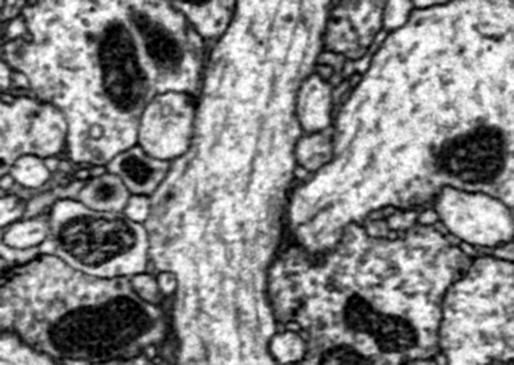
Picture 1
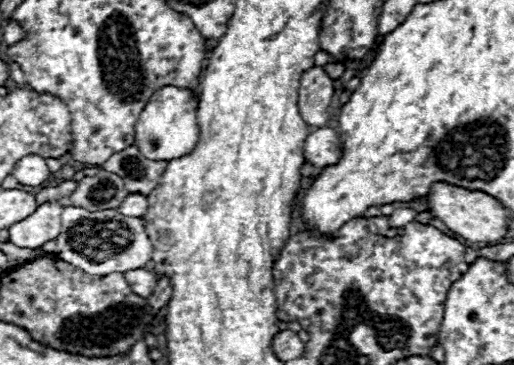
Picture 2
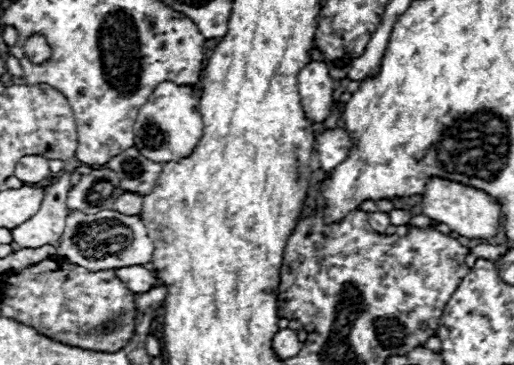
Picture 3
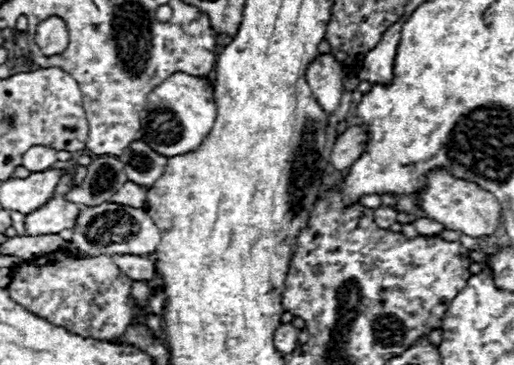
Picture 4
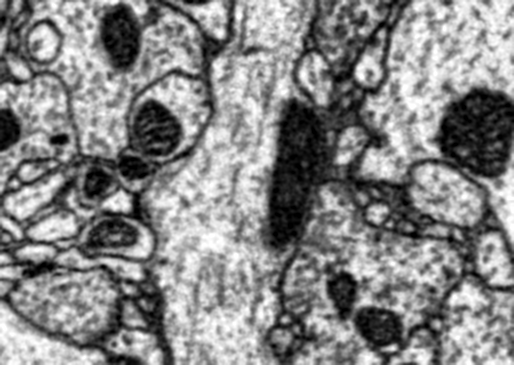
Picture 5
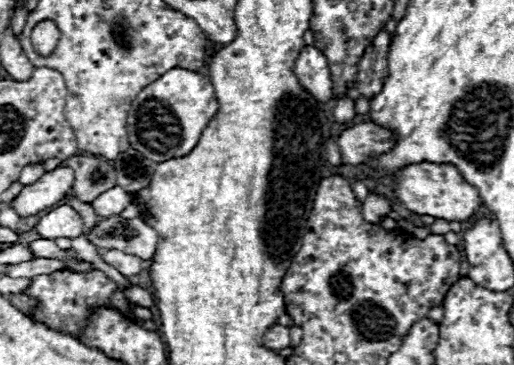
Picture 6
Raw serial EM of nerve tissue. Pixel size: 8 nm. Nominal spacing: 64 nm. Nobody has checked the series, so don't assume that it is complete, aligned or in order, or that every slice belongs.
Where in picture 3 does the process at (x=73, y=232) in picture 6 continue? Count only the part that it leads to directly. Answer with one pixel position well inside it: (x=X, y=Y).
(x=48, y=226)

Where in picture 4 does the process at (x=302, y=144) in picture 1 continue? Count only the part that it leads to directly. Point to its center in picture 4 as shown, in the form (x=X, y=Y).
(x=352, y=142)

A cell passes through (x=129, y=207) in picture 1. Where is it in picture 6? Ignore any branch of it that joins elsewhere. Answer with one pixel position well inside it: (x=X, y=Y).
(x=112, y=203)

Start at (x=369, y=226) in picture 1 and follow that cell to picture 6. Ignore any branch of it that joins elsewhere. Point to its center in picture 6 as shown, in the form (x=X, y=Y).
(x=376, y=208)

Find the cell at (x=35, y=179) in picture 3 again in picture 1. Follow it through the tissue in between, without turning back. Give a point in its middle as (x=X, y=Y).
(x=30, y=172)

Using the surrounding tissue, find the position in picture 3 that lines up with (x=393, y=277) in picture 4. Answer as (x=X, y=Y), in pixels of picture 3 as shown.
(x=389, y=276)

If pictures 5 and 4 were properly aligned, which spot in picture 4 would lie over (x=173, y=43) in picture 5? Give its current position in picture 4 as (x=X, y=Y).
(x=185, y=37)

